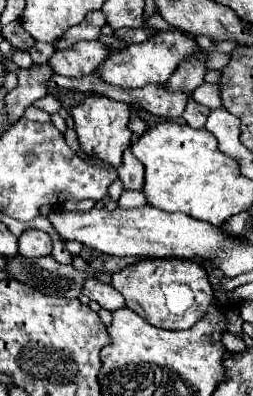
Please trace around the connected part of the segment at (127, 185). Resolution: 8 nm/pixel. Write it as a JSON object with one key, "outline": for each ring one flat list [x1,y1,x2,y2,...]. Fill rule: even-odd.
{"outline":[[131,149,125,151,123,167,119,167,117,173,123,183,123,189,133,189,133,191,143,189,143,165,131,155]]}

